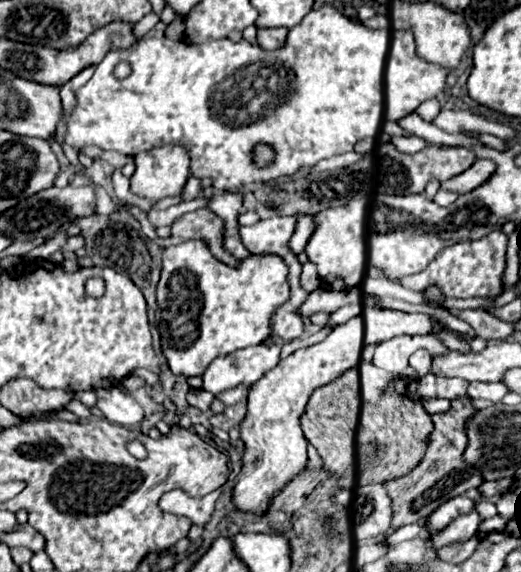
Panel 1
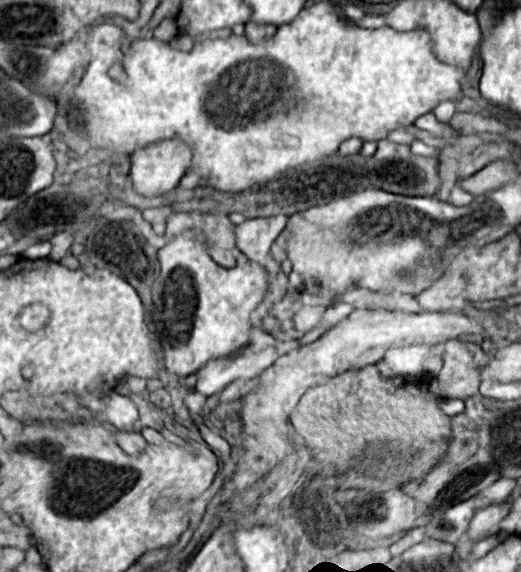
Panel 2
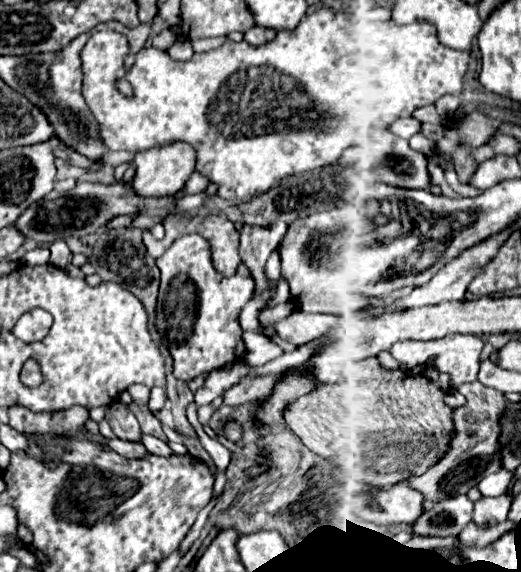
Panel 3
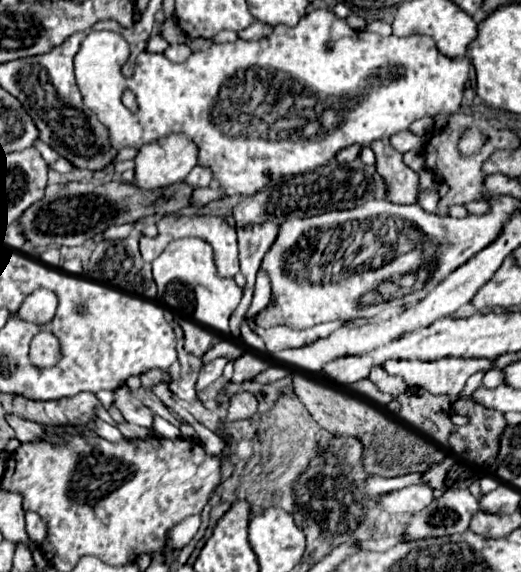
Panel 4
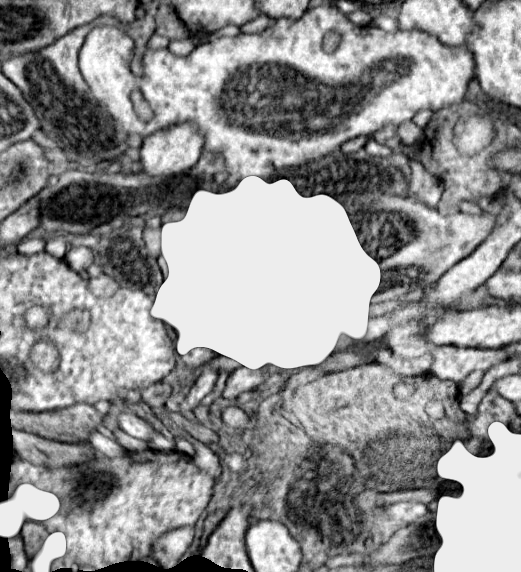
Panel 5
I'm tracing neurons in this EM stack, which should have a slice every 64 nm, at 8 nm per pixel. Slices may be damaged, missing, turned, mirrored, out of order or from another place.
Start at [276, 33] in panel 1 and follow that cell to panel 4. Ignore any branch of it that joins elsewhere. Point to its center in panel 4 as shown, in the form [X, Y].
[258, 30]

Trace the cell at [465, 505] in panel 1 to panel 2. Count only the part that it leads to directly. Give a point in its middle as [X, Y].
[450, 526]

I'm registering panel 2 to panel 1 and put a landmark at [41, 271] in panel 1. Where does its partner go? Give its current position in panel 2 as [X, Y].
[37, 271]

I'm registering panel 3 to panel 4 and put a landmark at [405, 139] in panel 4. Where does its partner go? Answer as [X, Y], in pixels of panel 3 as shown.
[409, 125]

